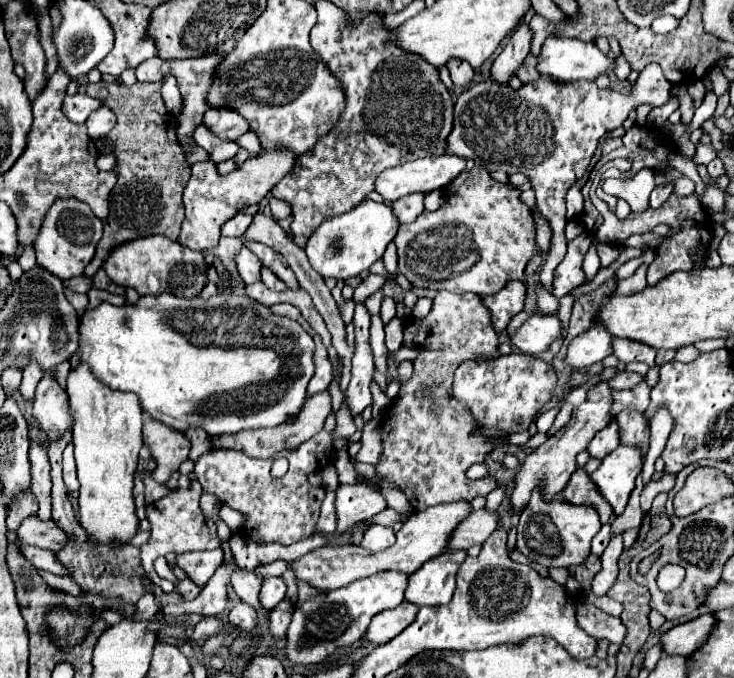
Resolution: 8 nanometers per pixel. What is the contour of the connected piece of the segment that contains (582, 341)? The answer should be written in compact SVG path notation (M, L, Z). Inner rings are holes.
M596 323L586 333L572 339L566 363L574 369L584 369L606 359L608 355L612 355L612 337L608 335L608 331L604 331L600 323Z

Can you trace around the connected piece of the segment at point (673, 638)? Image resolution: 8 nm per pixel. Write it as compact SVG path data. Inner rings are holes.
M700 615L692 621L678 623L670 631L662 633L660 637L662 651L666 655L690 657L696 649L700 649L706 643L712 631L712 623L714 623L714 615Z

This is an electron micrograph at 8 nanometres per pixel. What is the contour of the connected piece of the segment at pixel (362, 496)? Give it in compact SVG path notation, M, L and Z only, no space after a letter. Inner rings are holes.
M374 483L338 485L336 489L336 535L350 531L356 523L366 521L386 509L386 501Z

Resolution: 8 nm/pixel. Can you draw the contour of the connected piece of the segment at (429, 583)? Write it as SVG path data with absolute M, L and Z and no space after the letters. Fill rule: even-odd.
M452 551L438 555L414 571L408 577L408 587L404 591L404 601L418 607L438 607L446 605L452 599L456 587L456 571L460 561L466 559L466 551Z

